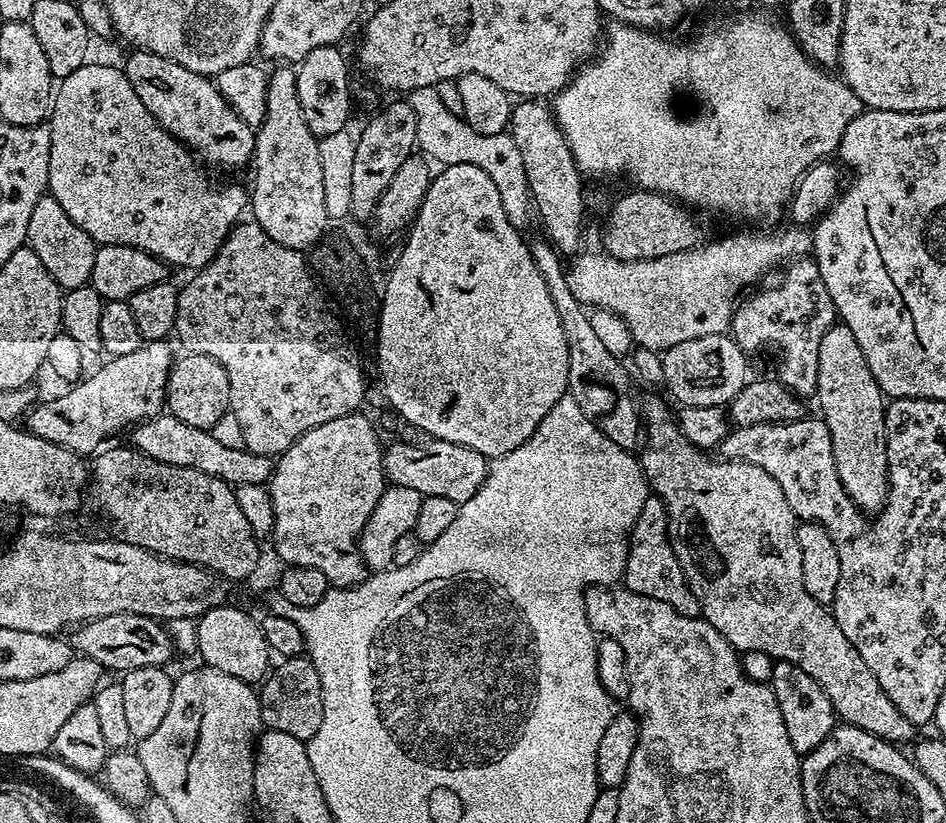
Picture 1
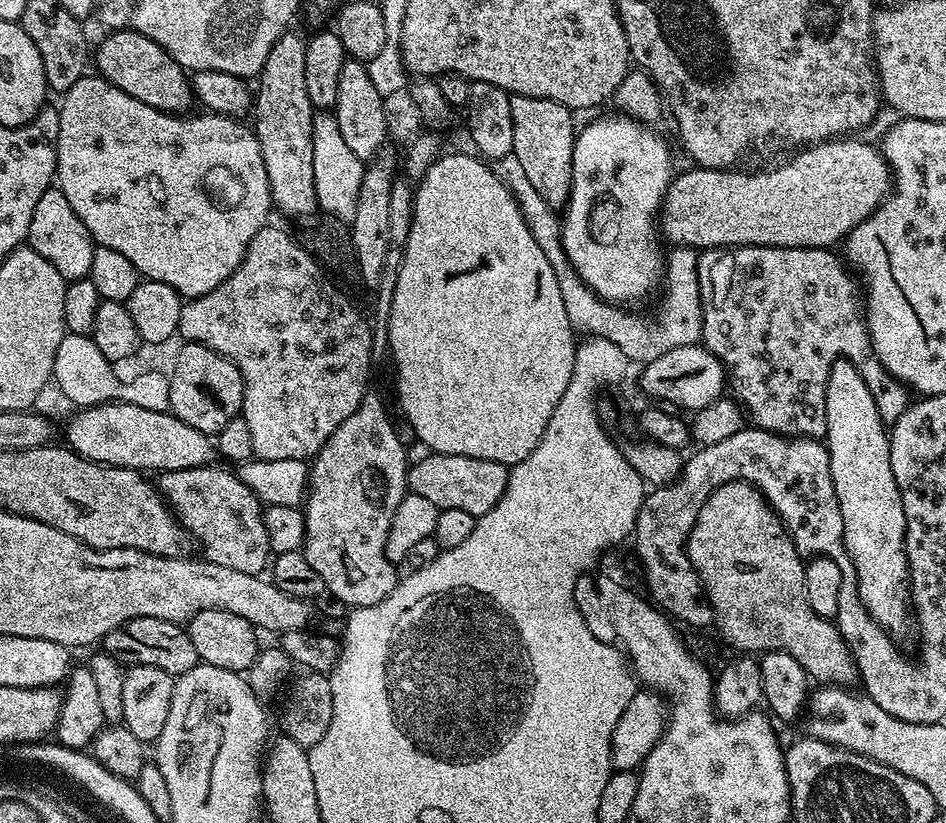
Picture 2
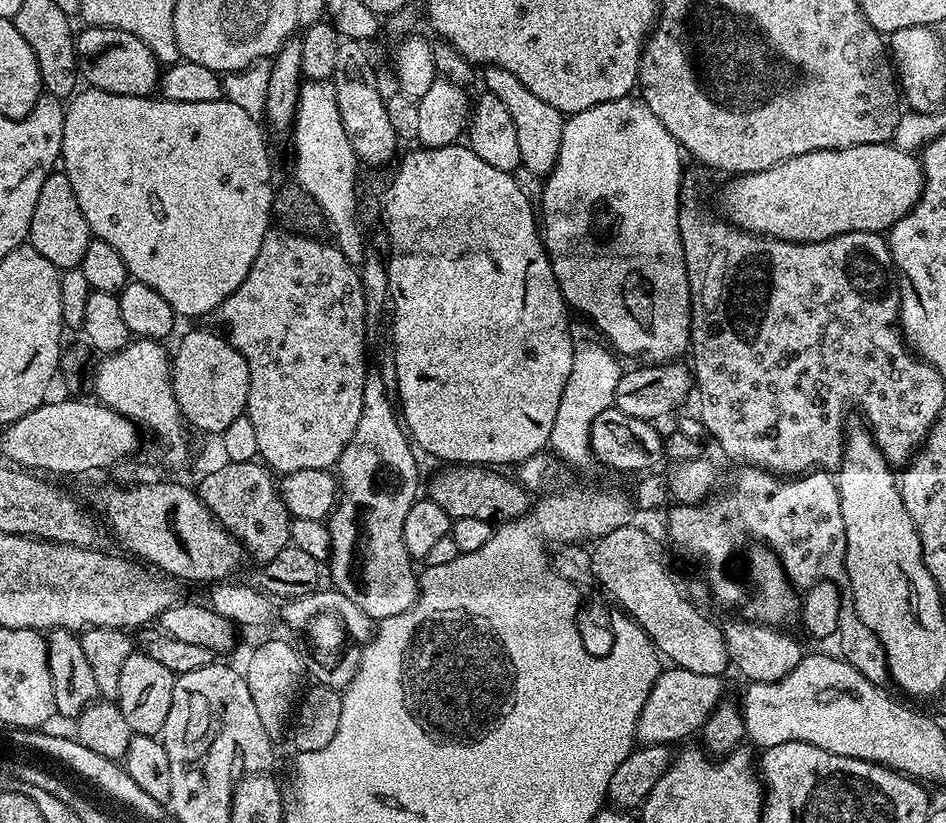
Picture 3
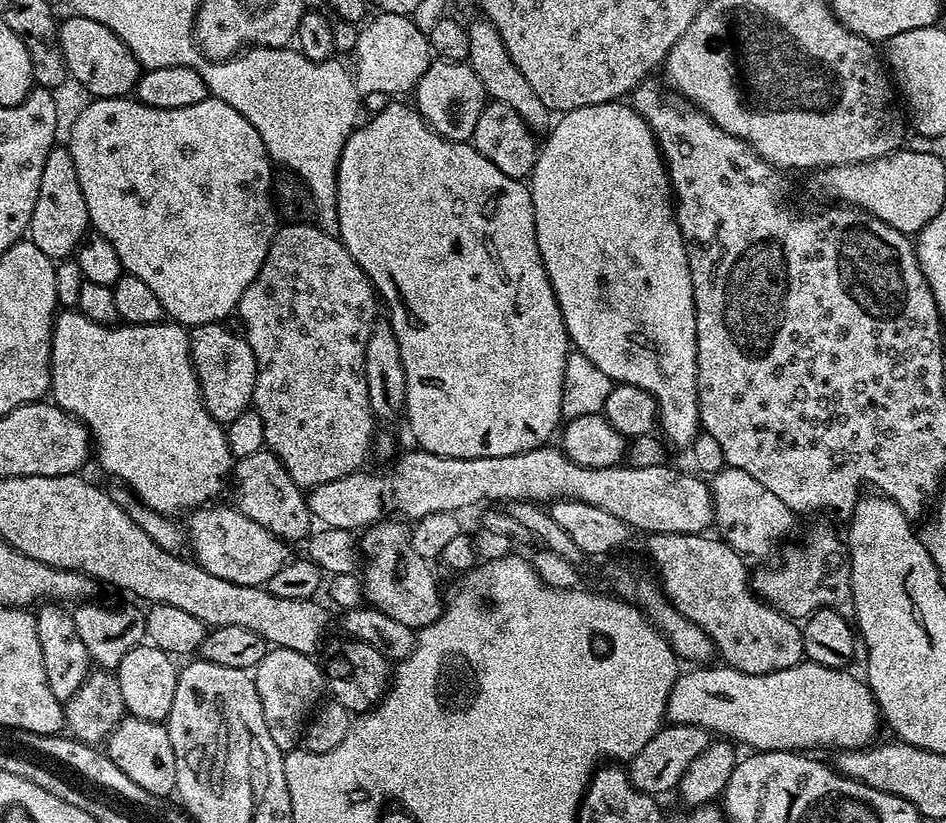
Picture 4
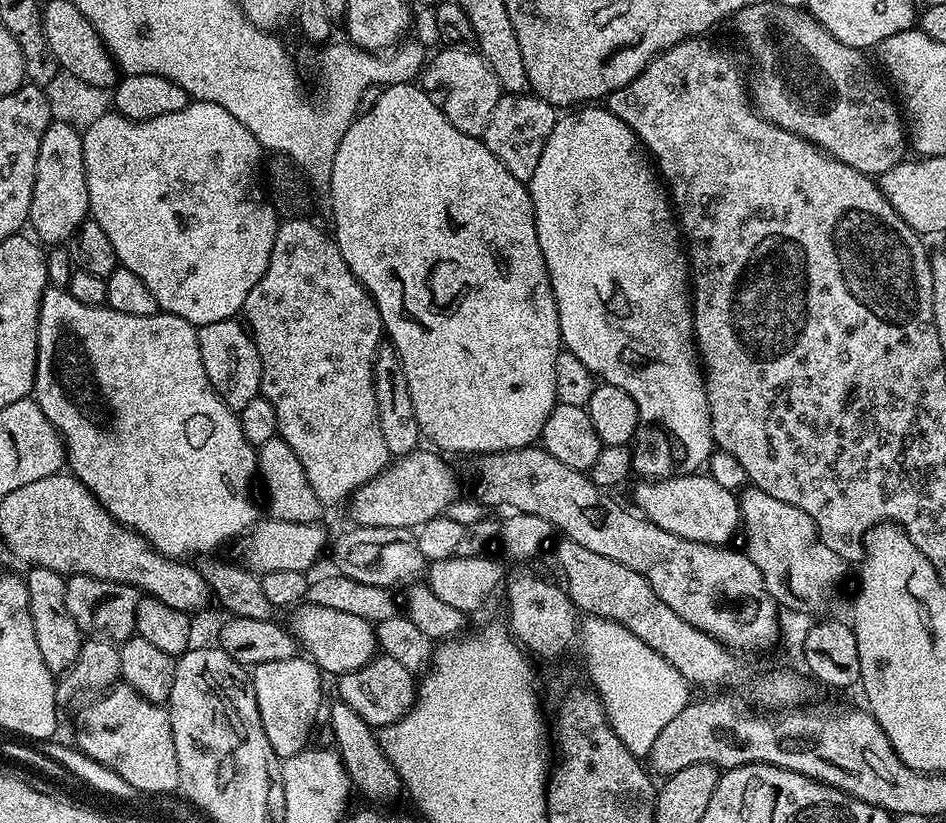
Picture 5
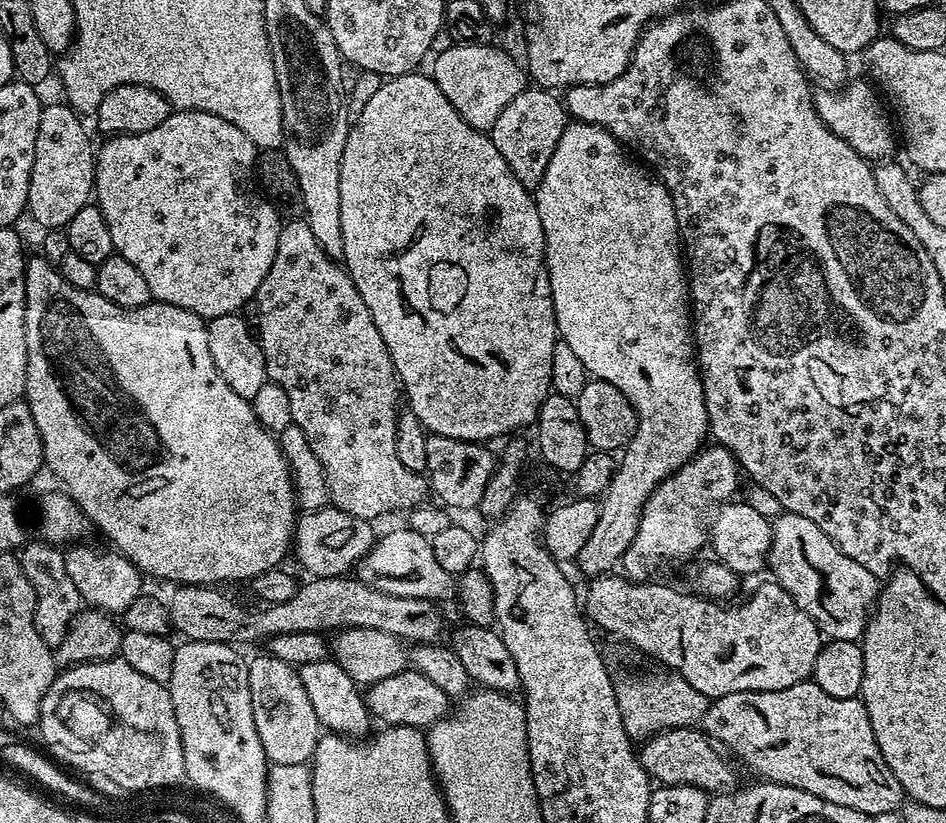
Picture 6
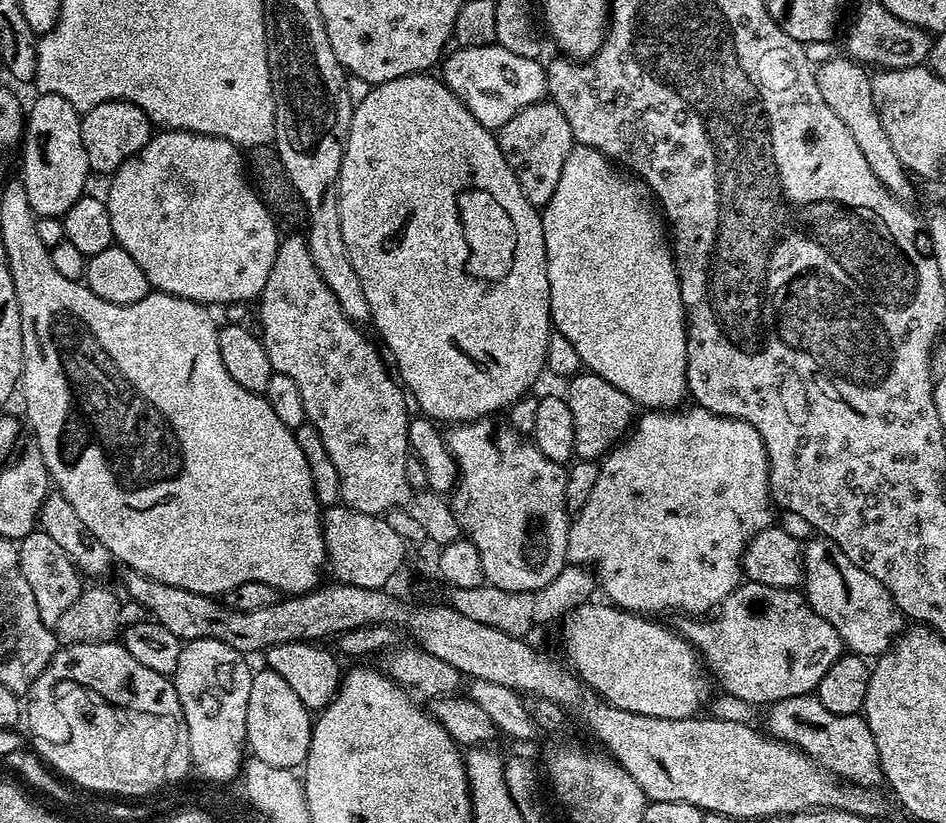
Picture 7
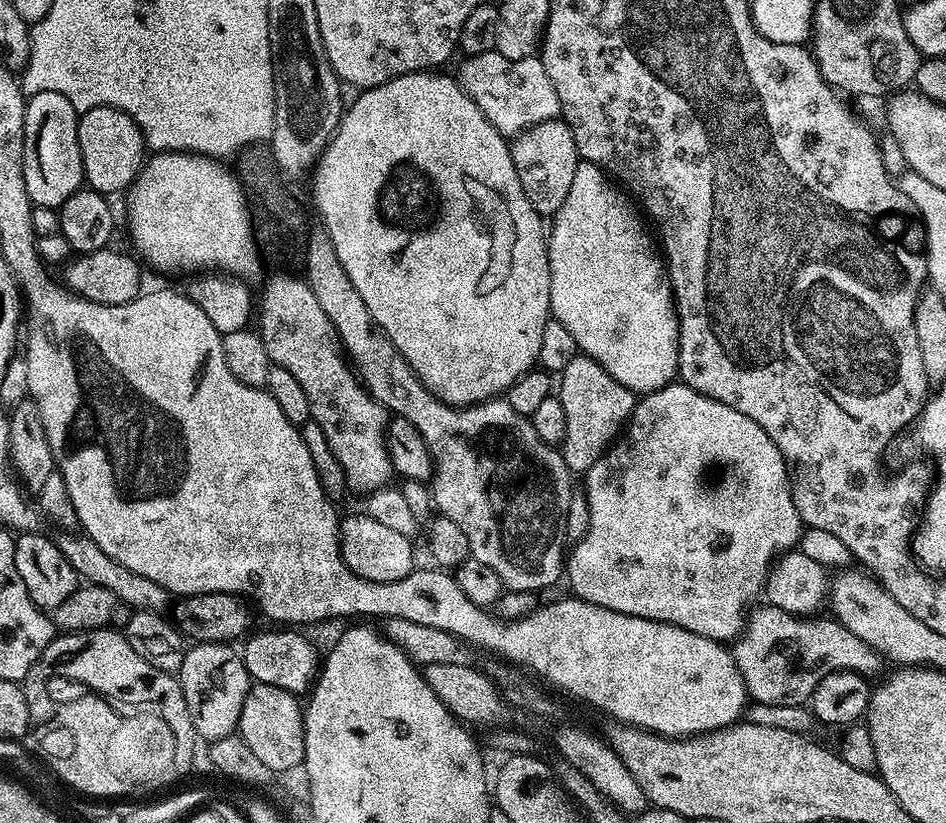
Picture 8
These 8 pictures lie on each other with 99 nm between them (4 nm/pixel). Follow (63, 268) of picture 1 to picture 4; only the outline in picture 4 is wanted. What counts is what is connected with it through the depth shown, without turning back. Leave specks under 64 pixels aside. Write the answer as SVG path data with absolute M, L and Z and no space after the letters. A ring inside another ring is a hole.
M54 147L46 158L46 166L42 166L42 183L38 185L38 202L34 202L34 214L30 214L27 239L53 262L59 262L69 259L75 253L89 228L86 198L82 198L82 186L78 186L74 158L70 158L67 147Z

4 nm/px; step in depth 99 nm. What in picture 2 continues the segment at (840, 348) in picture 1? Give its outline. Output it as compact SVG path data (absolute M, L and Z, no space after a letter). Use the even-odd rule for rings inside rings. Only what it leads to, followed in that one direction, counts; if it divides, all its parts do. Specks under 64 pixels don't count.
M846 359L834 362L830 378L826 382L826 430L824 431L830 458L830 474L834 482L834 494L838 494L838 506L842 510L844 545L856 571L856 585L860 601L866 610L889 634L904 632L910 628L910 573L908 555L904 549L906 514L902 510L902 498L892 469L892 441L884 419L878 414L874 394L862 378L862 374Z

